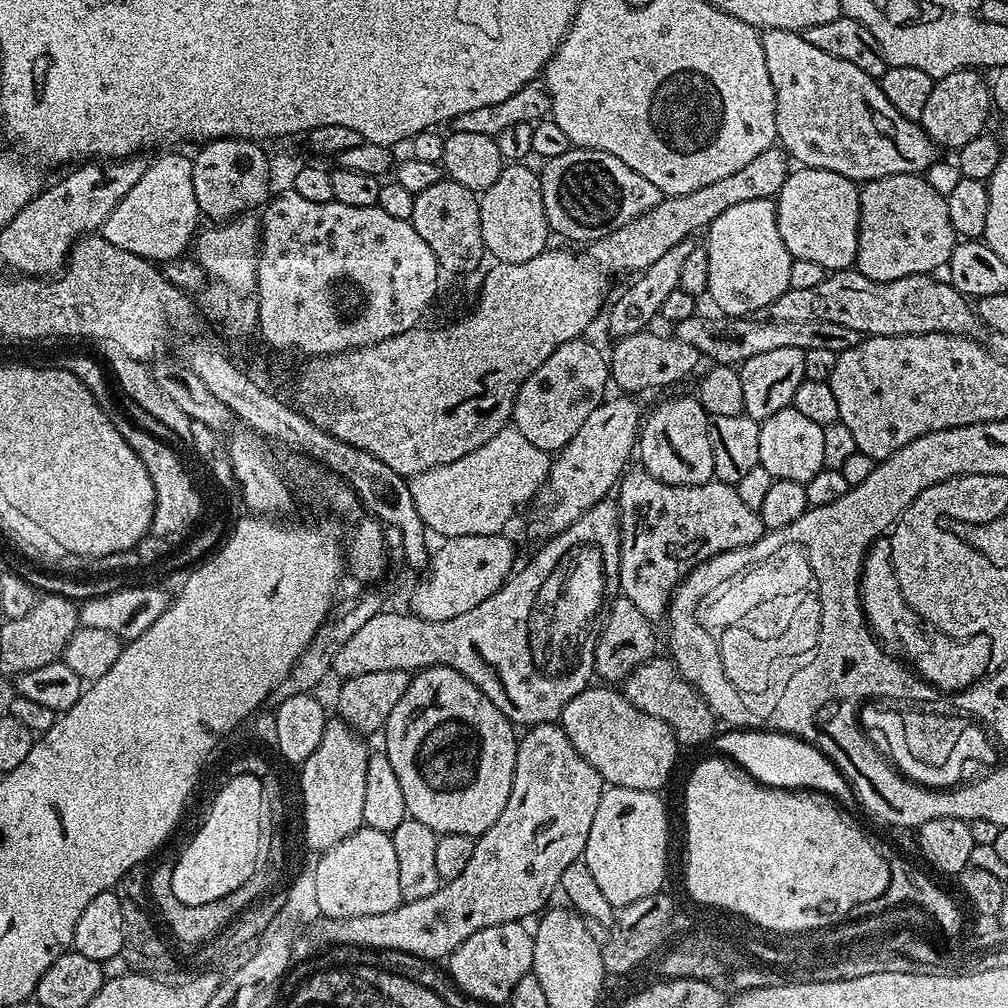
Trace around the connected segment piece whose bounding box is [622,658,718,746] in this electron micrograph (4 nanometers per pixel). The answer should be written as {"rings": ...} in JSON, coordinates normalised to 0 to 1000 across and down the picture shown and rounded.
{"rings":[[[645,654],[624,669],[617,679],[619,691],[629,700],[633,700],[633,704],[649,712],[657,712],[657,716],[661,716],[665,724],[669,724],[672,739],[698,738],[702,733],[703,737],[711,729],[712,711],[695,690],[693,682],[686,675],[680,675],[666,654],[655,654]]]}

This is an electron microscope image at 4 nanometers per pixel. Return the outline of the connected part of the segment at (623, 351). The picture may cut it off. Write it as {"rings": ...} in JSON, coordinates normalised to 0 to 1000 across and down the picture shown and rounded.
{"rings":[[[640,327],[633,331],[614,334],[605,349],[605,377],[611,381],[616,390],[635,391],[643,389],[646,385],[663,385],[674,377],[679,377],[693,361],[696,354],[685,339],[677,339],[670,331],[654,333],[648,327]]]}

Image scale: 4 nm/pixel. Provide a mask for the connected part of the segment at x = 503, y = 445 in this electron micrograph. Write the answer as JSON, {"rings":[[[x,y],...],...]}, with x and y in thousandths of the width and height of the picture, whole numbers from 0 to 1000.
{"rings":[[[500,425],[482,442],[474,442],[462,454],[454,454],[445,460],[439,460],[434,464],[423,466],[419,470],[408,473],[407,481],[410,488],[411,502],[425,526],[437,531],[437,534],[449,532],[465,532],[466,530],[478,530],[490,532],[501,527],[500,523],[508,516],[508,511],[523,498],[531,493],[541,483],[544,468],[548,464],[549,453],[539,448],[526,435],[522,435],[511,425]]]}

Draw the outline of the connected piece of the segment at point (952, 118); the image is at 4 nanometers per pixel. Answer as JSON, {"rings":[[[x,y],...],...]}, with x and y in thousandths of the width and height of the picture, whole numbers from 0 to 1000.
{"rings":[[[951,67],[926,82],[923,98],[919,100],[911,122],[934,148],[951,149],[958,145],[958,141],[962,141],[962,137],[970,137],[977,130],[976,122],[980,119],[980,110],[983,112],[986,104],[981,80],[972,75],[975,74],[971,70]]]}

